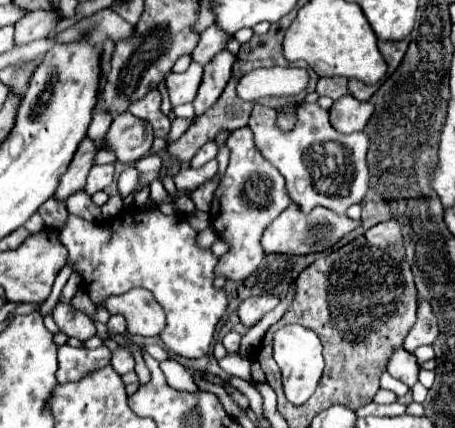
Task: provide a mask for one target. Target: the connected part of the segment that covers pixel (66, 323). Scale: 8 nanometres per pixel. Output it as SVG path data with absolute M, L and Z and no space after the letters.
M58 303L54 307L54 321L62 333L66 333L68 337L76 337L80 341L86 341L96 335L94 321L86 313L74 309L72 305Z

